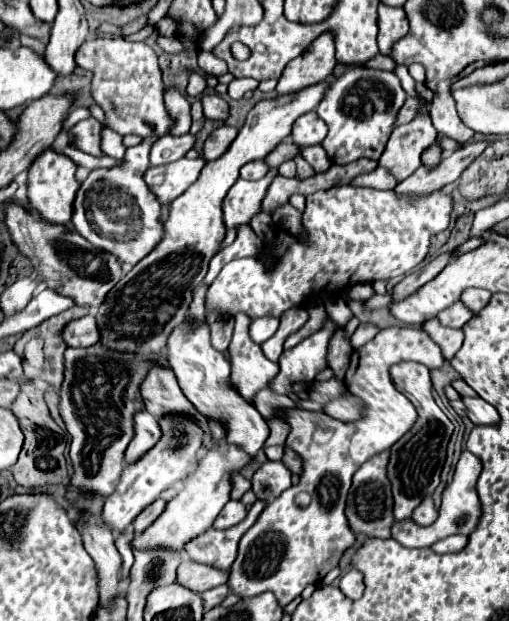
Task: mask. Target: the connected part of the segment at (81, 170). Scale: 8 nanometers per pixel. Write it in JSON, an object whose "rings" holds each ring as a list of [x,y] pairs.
{"rings":[[[67,145],[61,150],[61,152],[70,157],[76,163],[77,171],[75,176],[79,185],[81,185],[84,179],[86,179],[90,171],[99,168],[110,168],[116,165],[116,159],[112,157],[94,157],[80,151],[72,145]]]}

